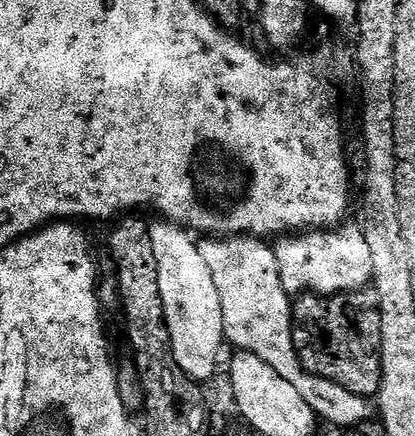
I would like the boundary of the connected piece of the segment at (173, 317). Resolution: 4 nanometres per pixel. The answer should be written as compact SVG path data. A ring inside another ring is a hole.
M166 221L156 222L151 229L153 249L157 253L157 277L161 281L161 301L165 301L165 321L169 325L169 337L173 337L173 357L177 357L177 365L185 369L185 373L196 383L206 384L206 379L215 375L215 362L219 359L219 350L225 347L223 337L223 318L221 317L221 297L217 293L217 285L213 282L213 273L209 273L209 265L205 265L205 257L201 257L201 249L196 236L192 232Z

